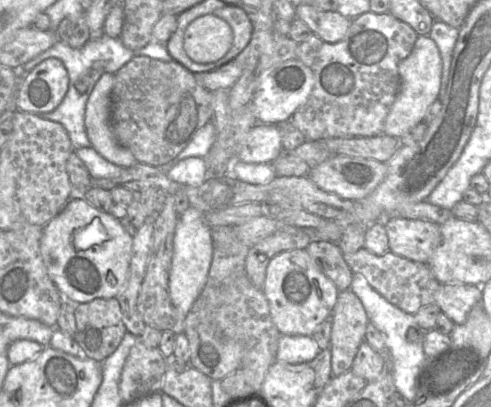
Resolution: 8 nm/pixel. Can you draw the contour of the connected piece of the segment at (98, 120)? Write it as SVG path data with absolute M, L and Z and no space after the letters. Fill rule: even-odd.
M103 73L91 92L85 109L85 128L92 147L106 160L130 167L137 162L133 153L116 139L110 123L114 74Z

